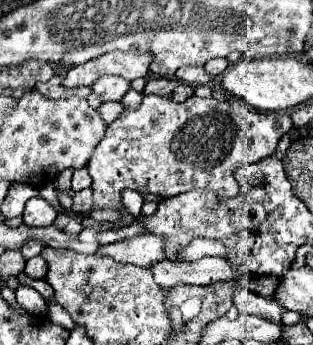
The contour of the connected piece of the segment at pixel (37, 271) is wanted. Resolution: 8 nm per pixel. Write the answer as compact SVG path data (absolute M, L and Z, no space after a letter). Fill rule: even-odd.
M38 255L38 257L34 257L34 259L30 259L30 261L26 263L24 273L26 273L28 277L32 277L32 279L44 279L44 277L46 277L46 269L48 269L46 261Z

